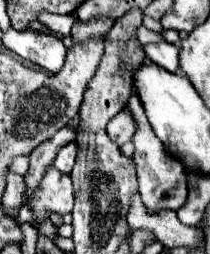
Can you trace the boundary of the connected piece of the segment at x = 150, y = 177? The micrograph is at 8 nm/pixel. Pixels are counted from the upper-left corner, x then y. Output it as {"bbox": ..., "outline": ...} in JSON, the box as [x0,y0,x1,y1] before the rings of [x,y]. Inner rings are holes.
{"bbox":[126,90,188,210],"outline":[[[132,90],[130,100],[126,104],[126,108],[130,110],[132,118],[136,120],[136,134],[132,136],[132,144],[134,144],[134,156],[132,160],[136,162],[136,172],[138,172],[138,190],[142,196],[142,202],[150,208],[150,210],[178,210],[186,204],[188,200],[188,178],[186,178],[186,170],[180,164],[178,158],[170,156],[164,148],[164,144],[156,138],[154,130],[150,128],[150,122],[146,118],[146,112],[142,108],[140,96],[136,90]]]}

